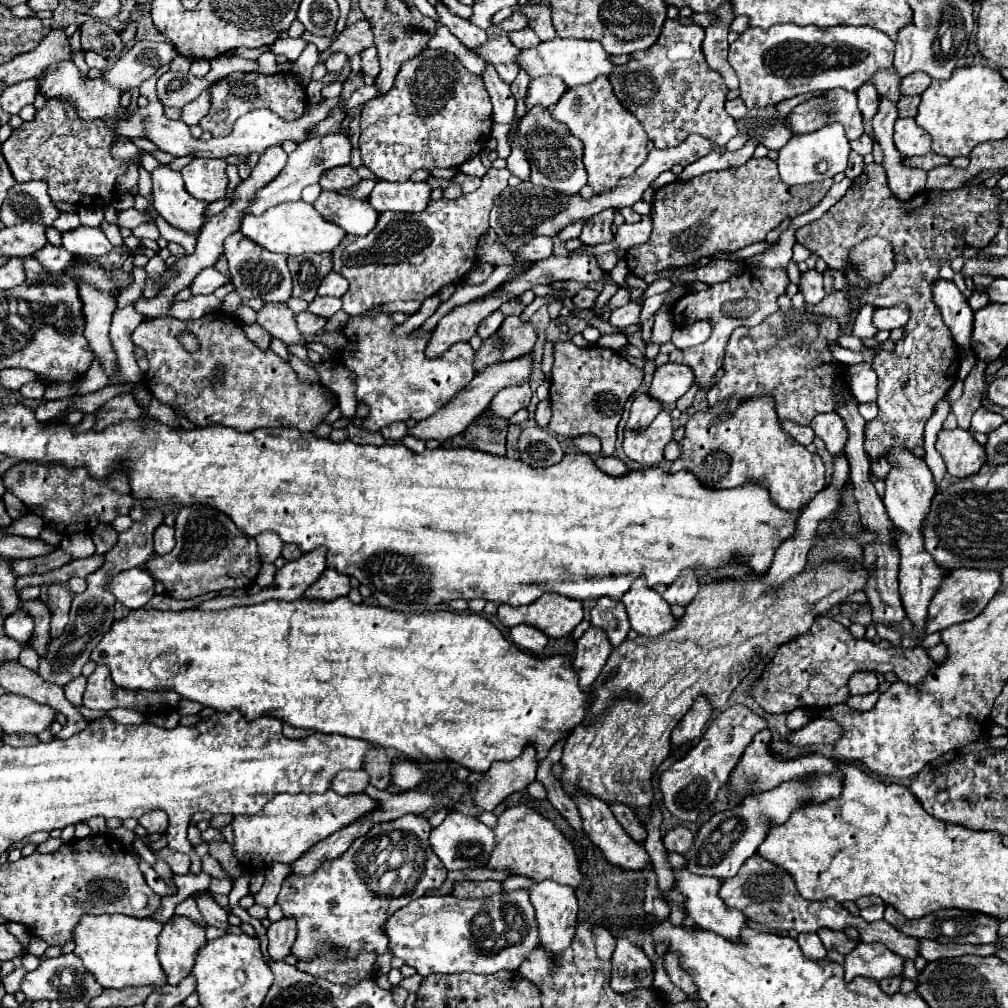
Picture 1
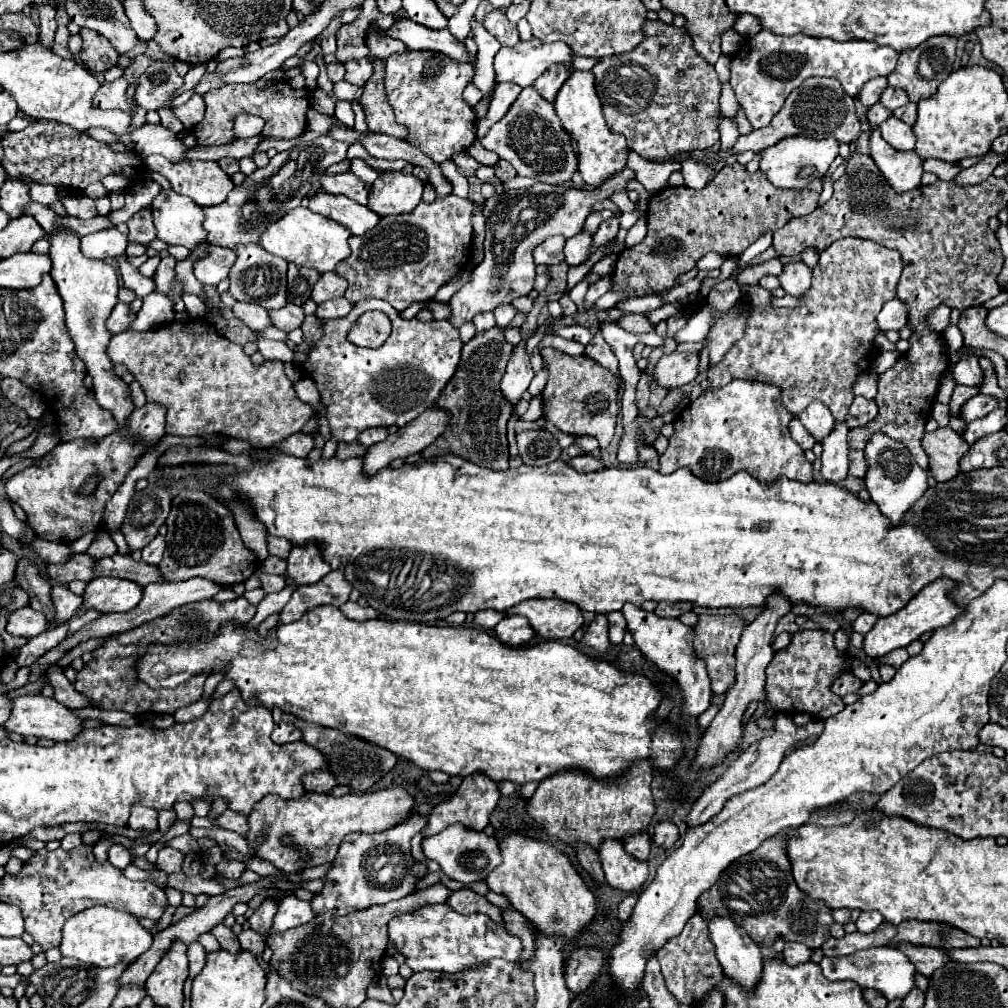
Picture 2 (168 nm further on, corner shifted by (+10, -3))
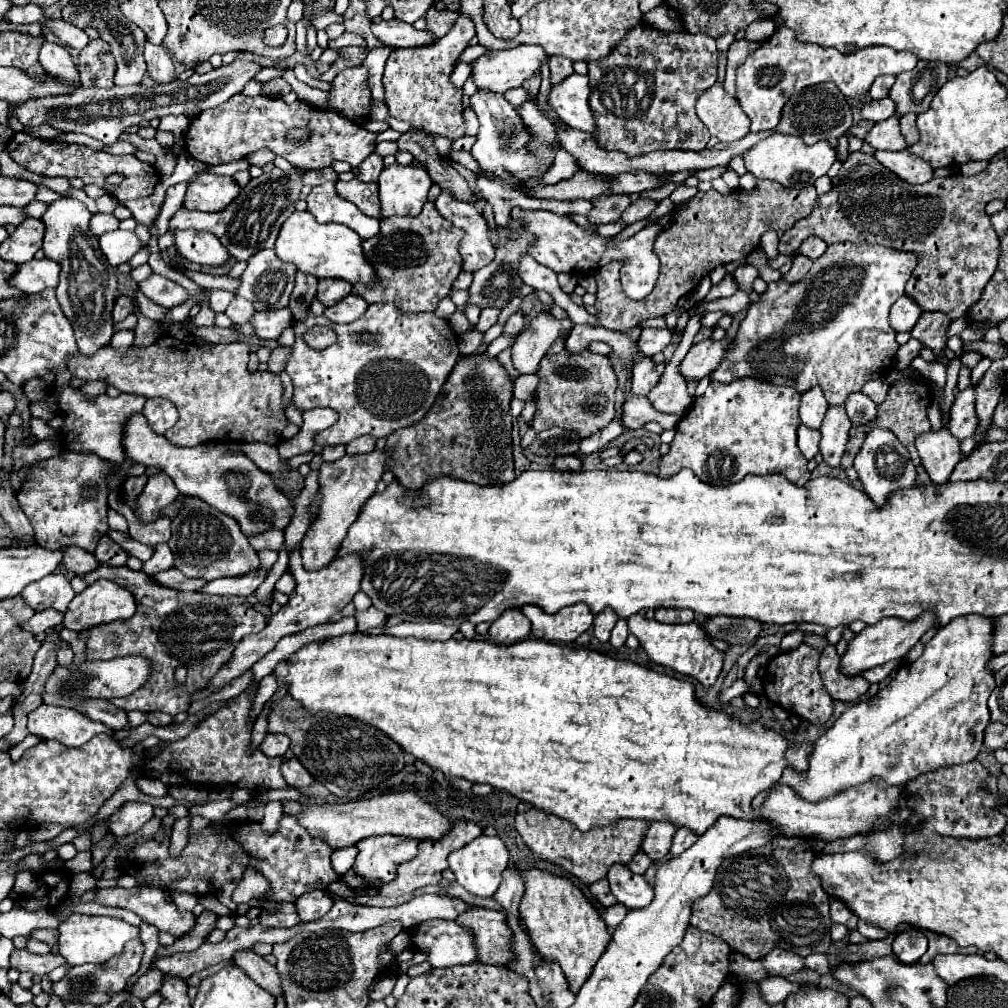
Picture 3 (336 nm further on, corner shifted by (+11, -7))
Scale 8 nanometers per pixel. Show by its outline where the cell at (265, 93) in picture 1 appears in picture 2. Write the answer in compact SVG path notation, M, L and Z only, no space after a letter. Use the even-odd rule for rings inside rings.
M287 79L283 81L273 81L267 87L257 87L257 85L231 85L219 87L219 91L207 91L203 95L207 103L207 111L203 121L199 121L193 127L193 135L197 137L197 145L223 145L233 141L233 119L239 113L251 113L259 115L265 121L263 135L271 137L281 137L281 139L291 139L297 137L305 129L305 111L309 107L309 91L307 89L293 89Z

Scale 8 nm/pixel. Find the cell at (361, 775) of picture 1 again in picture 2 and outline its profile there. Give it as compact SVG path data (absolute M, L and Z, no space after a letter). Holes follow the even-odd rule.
M315 771L303 777L303 787L307 791L315 791L315 793L331 793L337 787L337 779L335 775L331 775L331 771Z

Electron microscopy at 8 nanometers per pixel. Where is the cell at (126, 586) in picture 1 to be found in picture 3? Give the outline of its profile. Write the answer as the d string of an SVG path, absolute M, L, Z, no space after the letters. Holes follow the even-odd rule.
M96 581L78 593L64 613L64 627L72 631L86 631L94 625L130 619L136 613L132 593L114 581Z

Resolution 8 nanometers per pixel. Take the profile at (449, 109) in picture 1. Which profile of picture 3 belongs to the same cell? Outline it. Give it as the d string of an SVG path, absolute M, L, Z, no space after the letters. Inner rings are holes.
M462 13L448 31L448 35L430 43L430 47L394 49L386 61L386 69L382 75L390 115L424 131L444 135L452 141L462 137L464 135L462 91L454 89L454 85L450 83L450 73L454 71L454 61L468 47L474 35L476 35L474 21Z

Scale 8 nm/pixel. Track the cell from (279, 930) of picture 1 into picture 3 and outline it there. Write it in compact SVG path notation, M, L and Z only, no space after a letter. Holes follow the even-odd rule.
M310 891L296 901L296 909L302 921L314 921L332 909L330 891Z

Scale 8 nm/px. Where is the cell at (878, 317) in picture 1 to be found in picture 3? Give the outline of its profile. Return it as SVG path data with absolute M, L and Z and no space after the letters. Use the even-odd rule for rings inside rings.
M902 295L890 309L890 325L896 331L910 331L916 321L920 319L922 309L918 307L918 303L914 303L910 297Z

